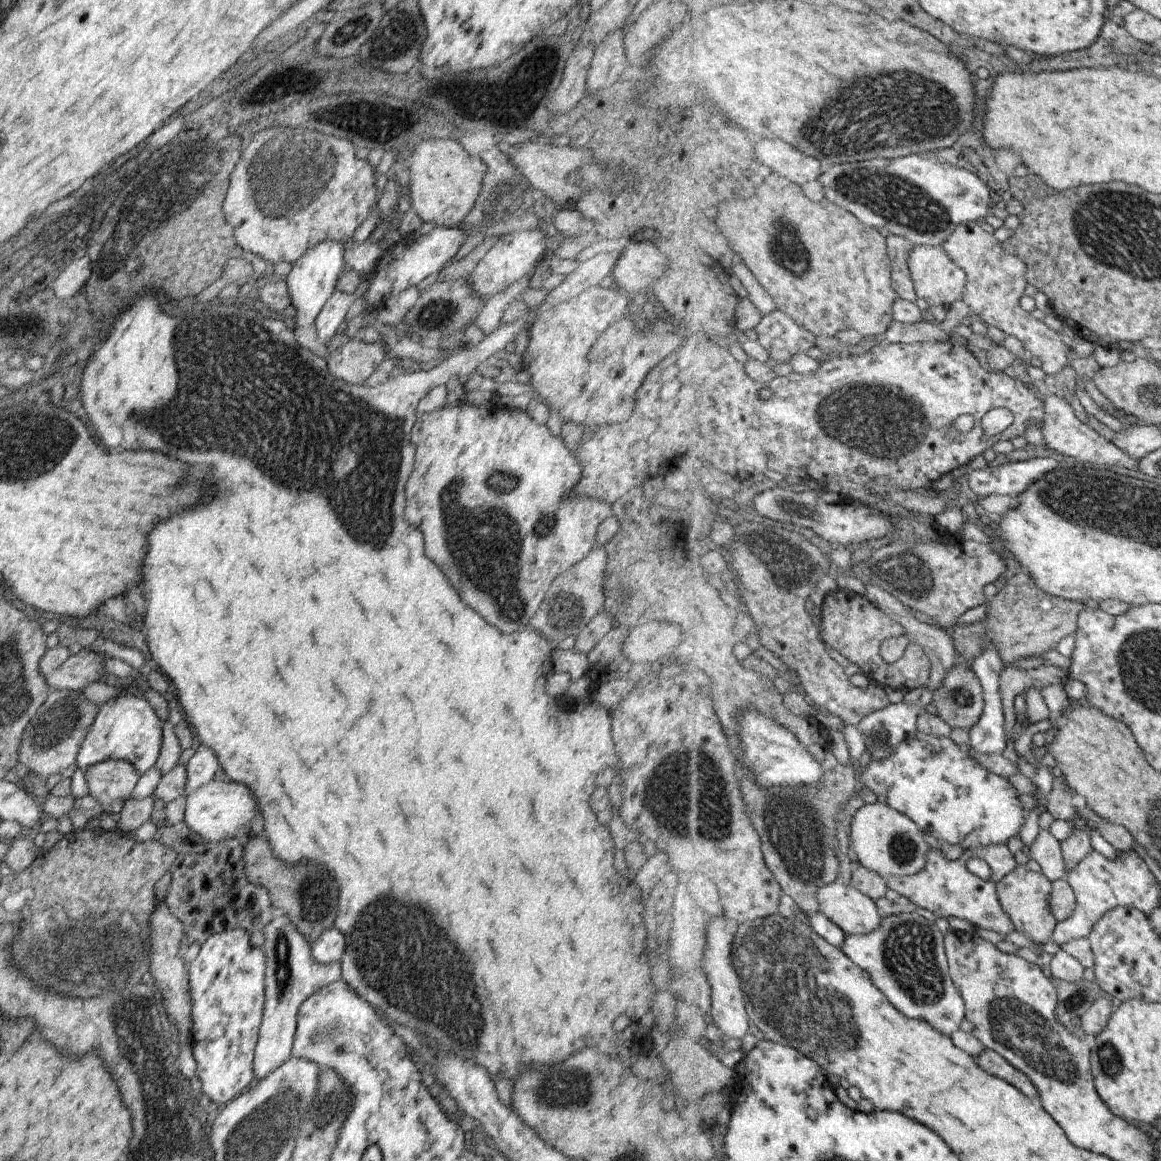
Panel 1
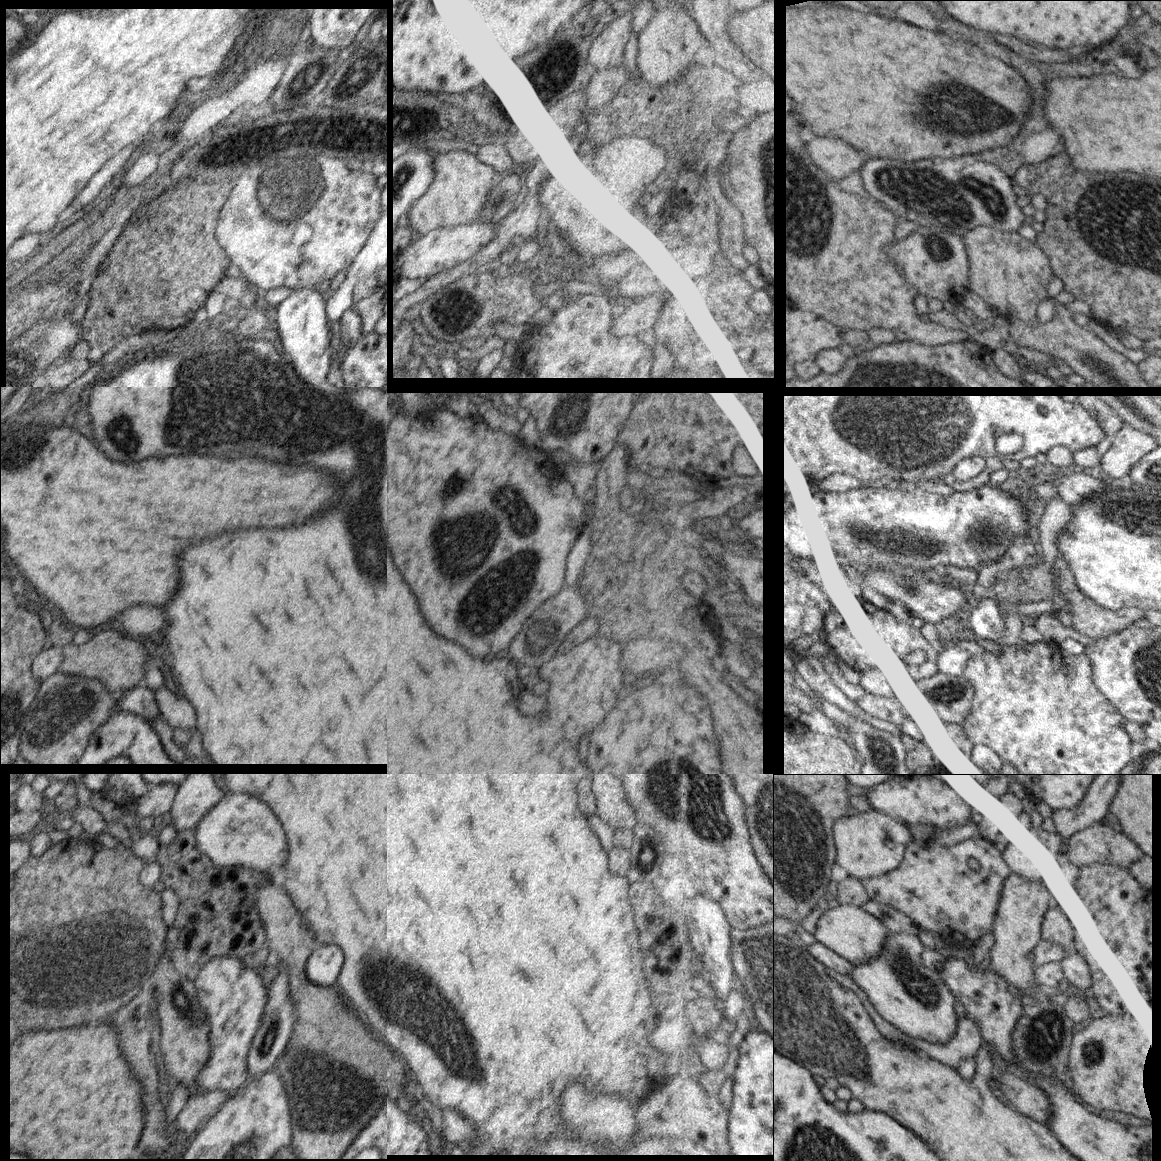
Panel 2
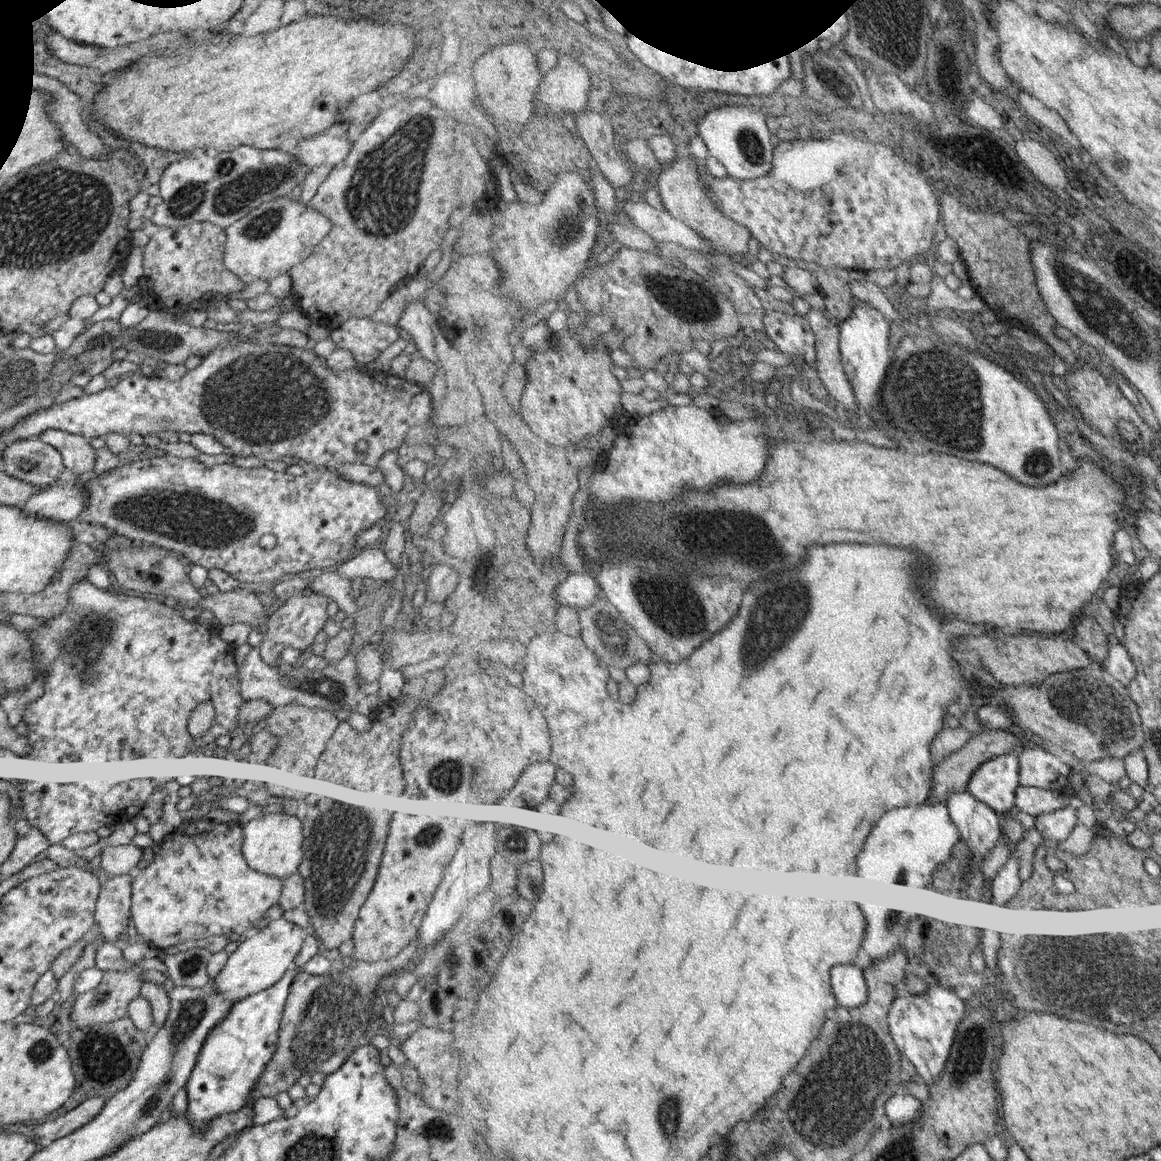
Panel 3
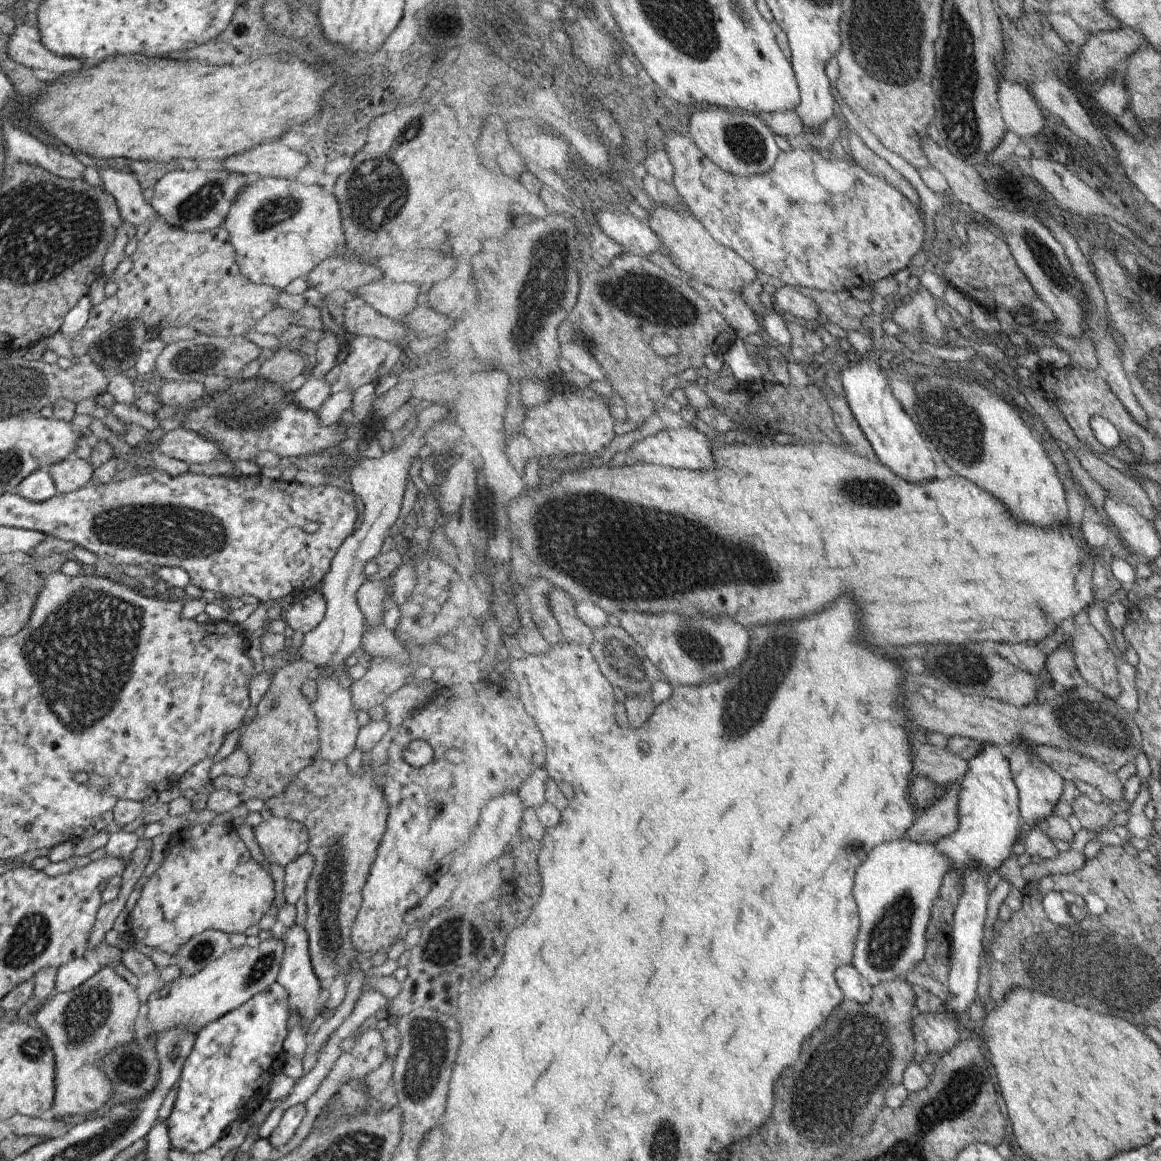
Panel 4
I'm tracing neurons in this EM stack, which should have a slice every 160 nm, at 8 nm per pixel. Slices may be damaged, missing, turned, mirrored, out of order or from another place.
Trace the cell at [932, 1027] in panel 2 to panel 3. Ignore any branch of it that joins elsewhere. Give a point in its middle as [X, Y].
[169, 1056]

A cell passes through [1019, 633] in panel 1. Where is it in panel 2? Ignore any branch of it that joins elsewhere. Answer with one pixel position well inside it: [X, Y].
[1090, 619]

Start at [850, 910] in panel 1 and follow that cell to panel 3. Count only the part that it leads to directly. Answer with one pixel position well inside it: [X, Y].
[260, 962]

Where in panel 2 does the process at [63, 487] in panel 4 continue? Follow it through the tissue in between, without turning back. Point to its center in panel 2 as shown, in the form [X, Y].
[1127, 447]

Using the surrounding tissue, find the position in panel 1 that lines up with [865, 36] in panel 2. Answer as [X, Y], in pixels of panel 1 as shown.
[843, 42]

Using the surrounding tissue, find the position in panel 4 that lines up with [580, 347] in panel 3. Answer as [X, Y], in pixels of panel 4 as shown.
[578, 360]

